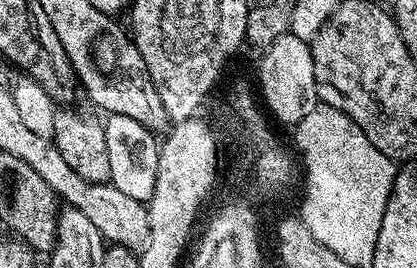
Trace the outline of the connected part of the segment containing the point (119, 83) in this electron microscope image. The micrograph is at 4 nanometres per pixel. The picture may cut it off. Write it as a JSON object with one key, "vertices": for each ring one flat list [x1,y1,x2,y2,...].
{"vertices":[[126,40,115,50,115,67,103,75,104,71,97,66,93,70,76,70,75,77,87,89,87,94,105,110,108,115,120,114,121,116,129,116,140,122,151,132,157,132,163,125,168,125,169,119,165,108,161,104,161,100,155,91,149,72,145,68,145,62,141,60,139,49,134,41]]}

